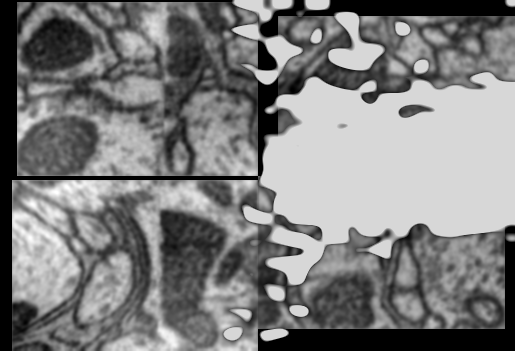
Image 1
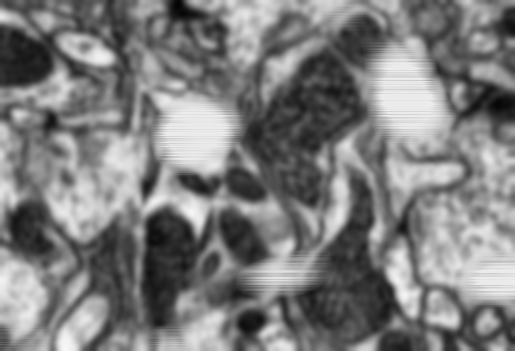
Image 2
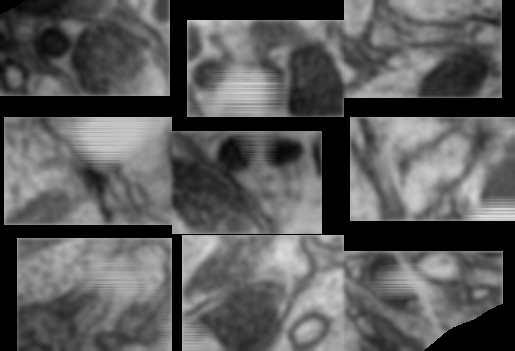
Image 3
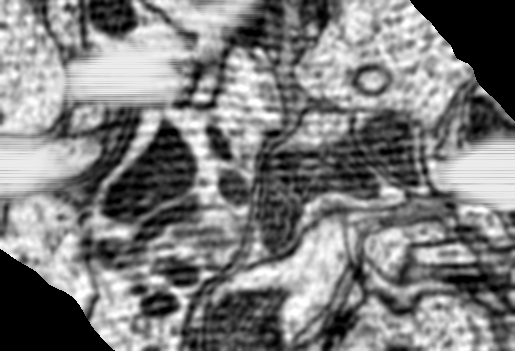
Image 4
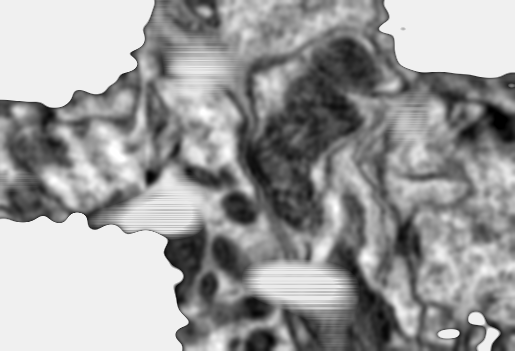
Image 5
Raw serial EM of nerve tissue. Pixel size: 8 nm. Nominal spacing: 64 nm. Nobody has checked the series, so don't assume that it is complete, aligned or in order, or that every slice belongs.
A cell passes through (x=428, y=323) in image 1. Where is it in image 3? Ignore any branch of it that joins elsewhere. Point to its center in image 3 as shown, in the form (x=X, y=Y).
(x=13, y=74)

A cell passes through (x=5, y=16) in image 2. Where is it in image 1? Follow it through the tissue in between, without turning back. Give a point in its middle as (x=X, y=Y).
(x=59, y=39)

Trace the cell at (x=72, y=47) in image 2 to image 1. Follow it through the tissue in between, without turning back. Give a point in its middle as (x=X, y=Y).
(x=130, y=44)

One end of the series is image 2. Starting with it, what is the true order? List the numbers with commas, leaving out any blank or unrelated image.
2, 5, 4, 3, 1

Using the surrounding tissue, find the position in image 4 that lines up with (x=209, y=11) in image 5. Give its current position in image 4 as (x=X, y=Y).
(x=315, y=33)

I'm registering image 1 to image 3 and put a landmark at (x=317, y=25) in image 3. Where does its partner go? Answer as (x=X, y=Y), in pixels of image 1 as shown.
(x=159, y=326)

